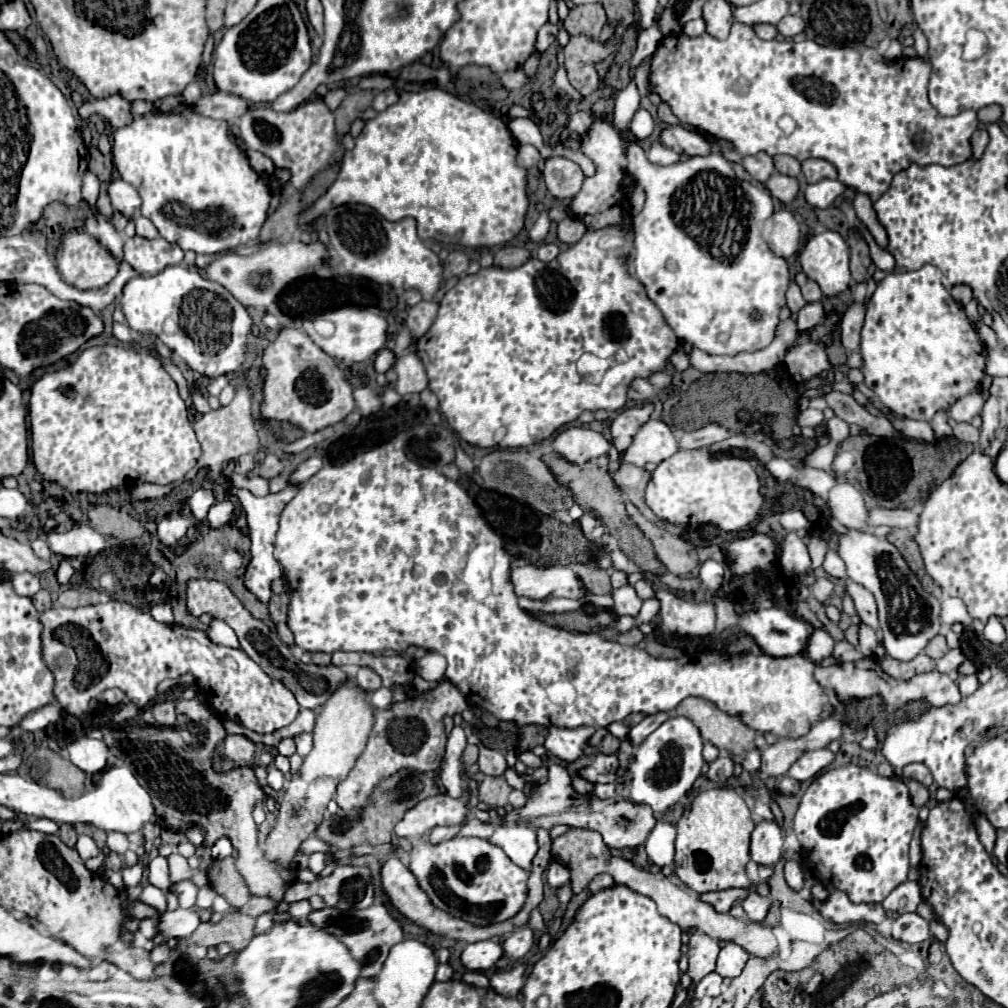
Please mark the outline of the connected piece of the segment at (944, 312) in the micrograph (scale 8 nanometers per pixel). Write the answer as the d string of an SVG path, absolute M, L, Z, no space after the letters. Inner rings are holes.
M923 265L917 271L889 273L867 303L865 325L861 331L861 355L865 385L891 411L909 419L931 421L939 409L949 409L957 399L979 389L985 377L985 347L967 319L963 307L953 301L941 285L941 271L935 265Z

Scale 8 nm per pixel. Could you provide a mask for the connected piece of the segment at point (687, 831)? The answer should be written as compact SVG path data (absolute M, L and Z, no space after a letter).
M707 789L701 791L691 805L685 807L677 823L675 839L675 875L693 891L709 893L719 889L745 889L753 887L747 879L745 865L751 859L751 833L753 817L743 801L743 795L733 789Z

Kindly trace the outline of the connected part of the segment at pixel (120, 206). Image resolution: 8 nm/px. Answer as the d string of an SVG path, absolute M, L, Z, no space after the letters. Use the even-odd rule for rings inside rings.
M121 177L111 179L109 183L109 197L111 197L111 205L115 211L119 211L125 217L135 217L139 213L141 207L141 199L139 193L133 185L125 183Z

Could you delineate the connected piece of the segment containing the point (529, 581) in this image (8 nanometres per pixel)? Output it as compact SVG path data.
M525 563L511 571L511 585L517 597L529 597L537 601L549 601L553 597L581 599L587 595L579 577L563 565L541 569Z

